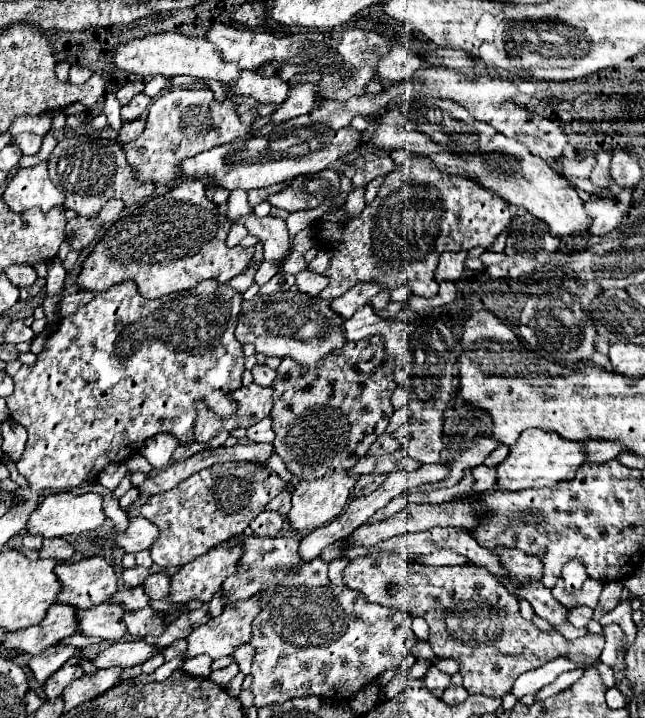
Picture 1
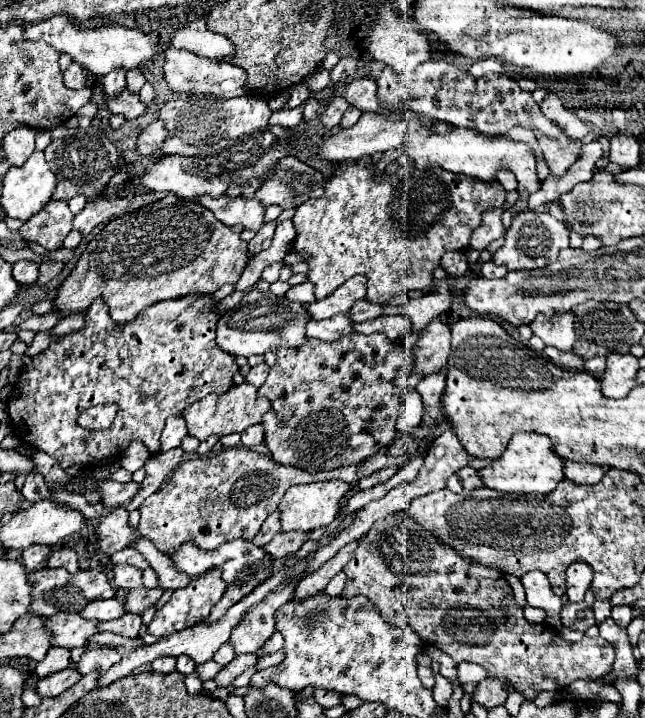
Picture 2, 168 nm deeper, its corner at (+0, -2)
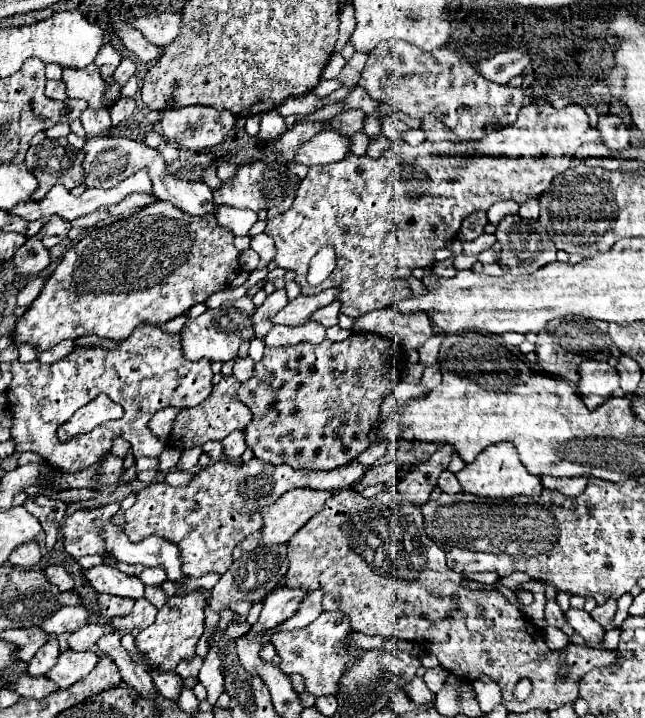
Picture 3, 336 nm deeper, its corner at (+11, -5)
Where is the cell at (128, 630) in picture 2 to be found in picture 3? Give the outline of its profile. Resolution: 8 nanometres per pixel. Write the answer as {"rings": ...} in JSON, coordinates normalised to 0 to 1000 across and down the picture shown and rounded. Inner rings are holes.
{"rings":[[[133,869],[130,875],[121,875],[118,880],[112,880],[112,886],[105,889],[105,903],[115,905],[115,908],[143,905],[149,900],[149,891],[161,883],[167,883],[167,872]]]}

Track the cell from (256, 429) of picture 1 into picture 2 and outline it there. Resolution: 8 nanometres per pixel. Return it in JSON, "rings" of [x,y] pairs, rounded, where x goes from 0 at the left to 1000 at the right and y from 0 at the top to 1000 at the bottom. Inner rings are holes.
{"rings":[[[405,589],[389,592],[389,597],[380,597],[380,603],[374,606],[374,617],[377,617],[380,623],[402,620],[402,617],[408,617],[408,611],[411,611],[411,597],[408,597]]]}

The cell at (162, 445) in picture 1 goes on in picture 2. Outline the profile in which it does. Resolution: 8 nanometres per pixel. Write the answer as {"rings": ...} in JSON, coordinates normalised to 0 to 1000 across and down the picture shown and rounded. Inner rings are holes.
{"rings":[[[262,581],[259,584],[259,592],[250,603],[250,623],[247,628],[262,628],[268,623],[278,623],[281,620],[281,611],[290,606],[290,597],[287,597],[287,584],[284,581]]]}

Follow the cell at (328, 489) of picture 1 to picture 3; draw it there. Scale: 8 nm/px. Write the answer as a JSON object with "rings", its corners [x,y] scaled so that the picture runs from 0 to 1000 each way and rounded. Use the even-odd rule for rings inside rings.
{"rings":[[[456,680],[422,705],[406,708],[406,760],[447,755],[487,716],[493,716],[515,685]]]}

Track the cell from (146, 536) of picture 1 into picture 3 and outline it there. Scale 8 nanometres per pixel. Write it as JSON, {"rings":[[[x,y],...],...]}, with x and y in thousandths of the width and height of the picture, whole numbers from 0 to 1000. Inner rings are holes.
{"rings":[[[167,702],[155,708],[127,708],[115,716],[102,719],[96,727],[99,766],[115,777],[133,772],[161,772],[161,755],[155,752],[155,741],[161,730],[186,710],[186,702]]]}

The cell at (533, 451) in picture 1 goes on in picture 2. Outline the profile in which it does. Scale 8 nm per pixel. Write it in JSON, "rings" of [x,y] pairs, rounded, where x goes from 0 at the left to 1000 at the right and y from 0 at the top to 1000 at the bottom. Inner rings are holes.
{"rings":[[[798,603],[798,609],[789,614],[789,623],[783,631],[758,650],[746,653],[743,662],[758,681],[771,681],[780,687],[839,687],[851,689],[873,667],[873,648],[876,639],[864,634],[860,623],[854,620],[854,611],[848,606],[836,603]]]}

